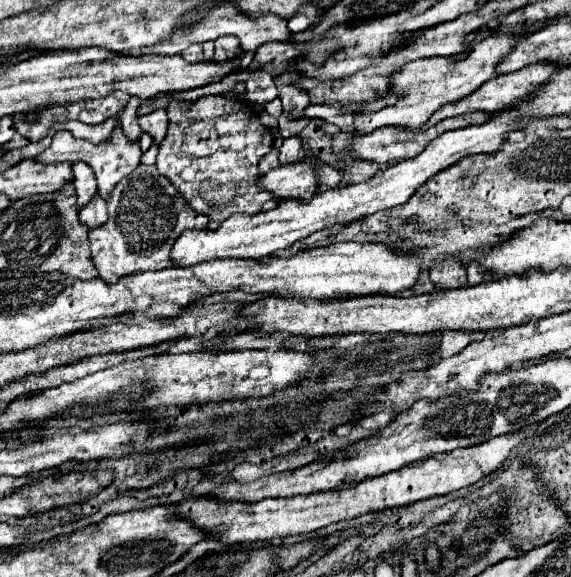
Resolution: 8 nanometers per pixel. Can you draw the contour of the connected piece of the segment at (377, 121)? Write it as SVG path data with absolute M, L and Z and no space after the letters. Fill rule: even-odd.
M489 35L483 41L473 45L473 53L465 61L451 61L449 57L429 57L429 59L417 59L403 63L401 69L391 73L389 81L389 93L397 93L399 99L395 105L387 105L375 113L363 113L361 105L355 105L355 133L371 133L373 129L395 125L395 127L421 127L427 123L427 119L445 103L457 101L461 97L467 97L475 89L479 89L485 81L495 77L495 67L501 57L505 57L513 45L519 41L513 41L513 37L497 37Z

